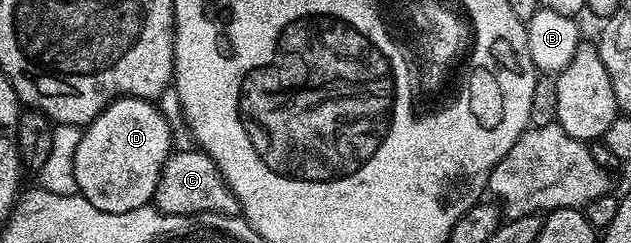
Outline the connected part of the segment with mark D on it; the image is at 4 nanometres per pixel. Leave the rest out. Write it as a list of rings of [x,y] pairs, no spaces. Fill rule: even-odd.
[[[118,98],[83,127],[81,143],[74,154],[74,176],[77,177],[79,195],[102,212],[130,212],[145,209],[155,199],[160,172],[173,153],[170,128],[162,116],[159,105],[146,98]]]

